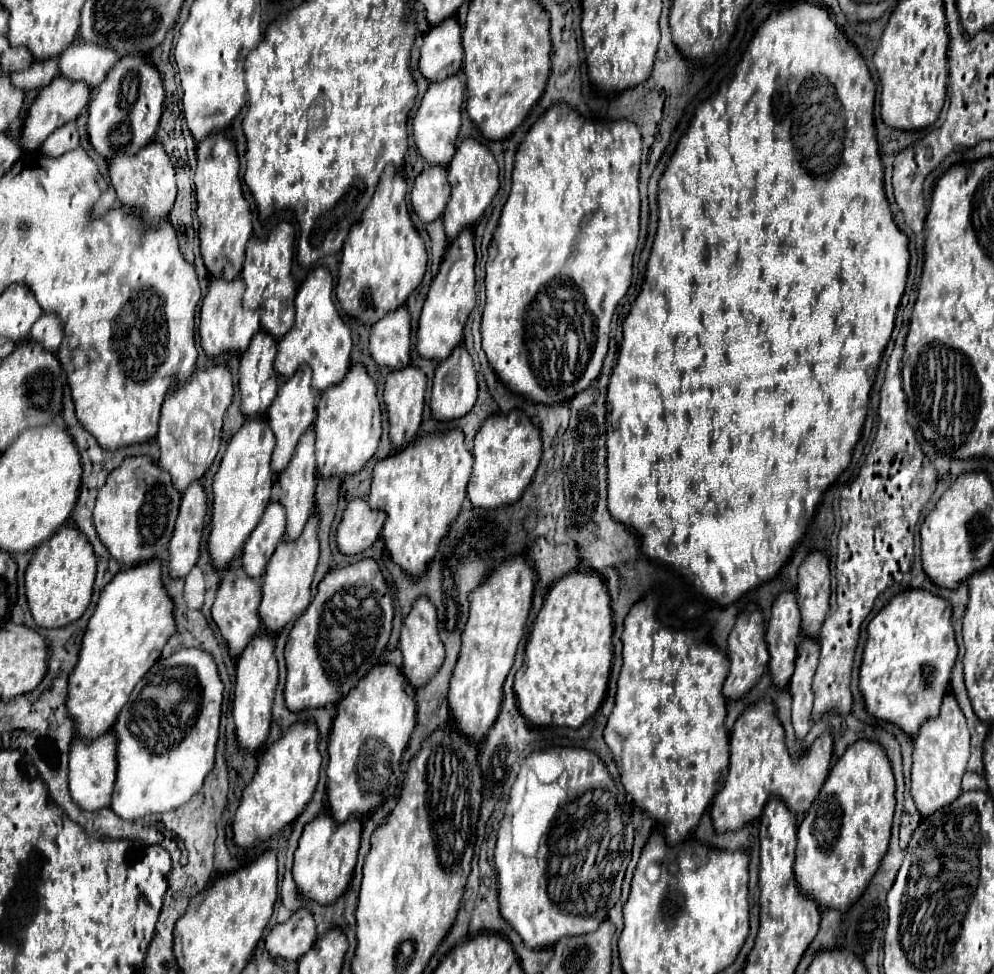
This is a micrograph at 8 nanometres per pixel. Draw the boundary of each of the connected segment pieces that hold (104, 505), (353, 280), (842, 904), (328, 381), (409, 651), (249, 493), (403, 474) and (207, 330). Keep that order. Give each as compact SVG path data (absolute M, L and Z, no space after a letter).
M133 455L113 469L99 489L93 507L93 525L109 555L117 563L131 567L153 559L169 543L179 501L181 493L161 467L149 455Z
M387 165L381 173L373 199L361 213L361 219L351 225L343 243L335 295L343 311L365 325L373 325L385 313L405 305L427 269L427 249L411 223L405 195L405 173Z
M857 741L847 747L847 751L835 761L825 779L821 793L815 797L811 809L803 817L797 831L797 851L795 851L795 877L805 895L813 895L813 899L821 907L847 909L851 903L859 899L863 889L869 885L875 869L887 851L891 837L891 819L895 811L895 779L891 771L889 757L885 749L875 741Z
M327 267L313 269L295 297L295 321L293 327L277 341L277 357L275 357L275 371L279 375L289 377L295 367L301 363L311 365L313 369L313 387L321 393L335 381L343 379L345 369L349 367L351 355L351 331L343 323L337 305L333 301L333 275Z
M427 597L415 599L409 615L403 619L399 647L403 653L403 667L401 667L403 675L407 677L407 681L411 681L413 687L425 685L437 673L439 665L443 663L445 653L443 653L443 643L437 633L437 611L435 611L435 605L427 601Z
M249 417L243 427L231 437L227 451L221 459L219 471L213 481L215 509L211 517L211 535L209 535L209 553L217 569L223 569L233 563L241 553L241 547L249 533L259 523L273 485L271 471L271 451L273 451L273 433L265 417Z
M461 429L425 433L411 441L411 445L407 443L397 453L375 463L369 505L387 513L387 521L381 531L385 549L407 573L417 577L427 569L427 561L435 555L443 533L447 533L447 525L451 525L461 509L471 469L473 455L465 445Z
M211 277L207 297L201 305L201 323L199 323L199 335L201 335L201 347L209 357L221 357L229 351L245 351L253 335L261 327L261 313L259 309L245 309L241 303L245 291L245 283L241 277L235 277L233 281L227 281L223 277Z

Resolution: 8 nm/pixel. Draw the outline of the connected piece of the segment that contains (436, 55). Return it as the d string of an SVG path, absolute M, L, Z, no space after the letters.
M447 17L427 33L421 47L419 67L429 81L443 81L451 75L457 75L461 65L461 25L457 17Z

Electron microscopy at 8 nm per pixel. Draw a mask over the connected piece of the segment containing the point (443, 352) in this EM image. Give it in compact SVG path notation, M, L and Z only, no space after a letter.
M465 227L451 243L441 261L439 273L435 275L417 329L417 351L429 359L447 359L455 345L463 339L465 321L475 305L475 249L473 249L473 231Z

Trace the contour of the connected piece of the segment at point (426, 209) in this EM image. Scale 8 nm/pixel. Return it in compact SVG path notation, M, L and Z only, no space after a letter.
M431 165L423 169L411 191L411 205L421 221L431 223L441 217L449 201L449 181L447 169L443 165Z

